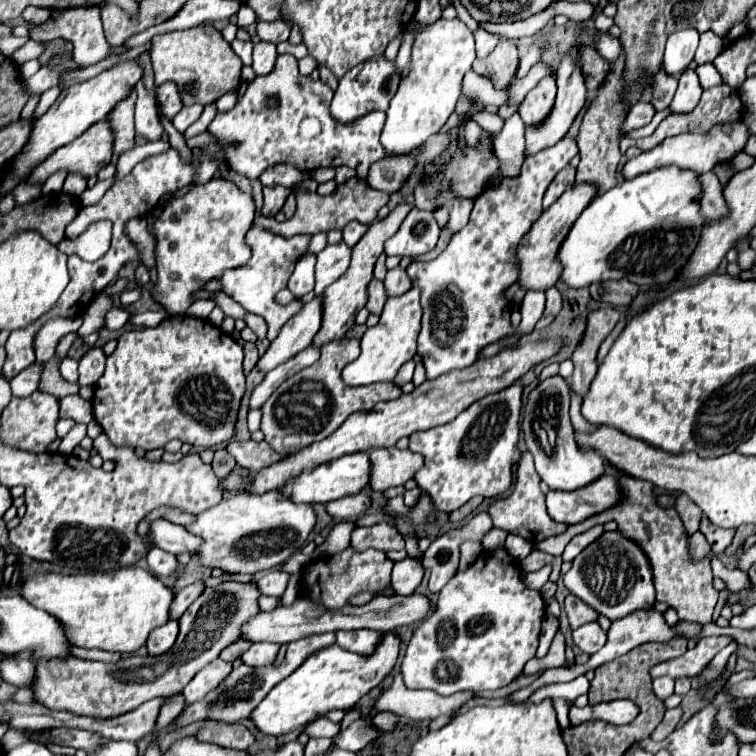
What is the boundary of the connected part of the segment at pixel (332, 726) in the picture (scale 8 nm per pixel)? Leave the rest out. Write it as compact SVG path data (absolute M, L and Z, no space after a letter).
M318 719L318 721L312 721L308 727L306 727L306 733L308 737L334 737L338 731L340 731L340 723L332 723L328 719Z

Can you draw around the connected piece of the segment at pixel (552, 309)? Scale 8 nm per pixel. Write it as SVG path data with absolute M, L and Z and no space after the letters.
M550 287L550 289L546 289L546 315L556 315L558 311L560 311L560 307L562 307L562 297L560 297L560 293L558 293L558 289L556 287Z

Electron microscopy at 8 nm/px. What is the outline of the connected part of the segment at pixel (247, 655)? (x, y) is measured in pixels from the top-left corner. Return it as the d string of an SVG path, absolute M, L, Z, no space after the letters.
M252 643L248 651L242 653L242 663L248 667L262 667L262 665L270 665L276 659L280 645L272 645L272 643Z

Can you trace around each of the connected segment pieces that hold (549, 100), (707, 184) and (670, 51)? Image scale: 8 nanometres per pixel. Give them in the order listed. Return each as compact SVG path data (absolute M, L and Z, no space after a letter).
M544 77L520 103L520 117L524 125L542 125L550 115L556 99L554 77Z
M710 171L710 173L700 175L700 181L702 181L702 189L704 189L700 195L700 207L702 207L704 217L718 221L720 217L728 215L728 207L724 203L722 185L720 185L718 177Z
M680 29L672 31L666 41L666 51L664 51L664 69L668 73L678 75L682 73L694 59L698 47L698 33L696 29Z

